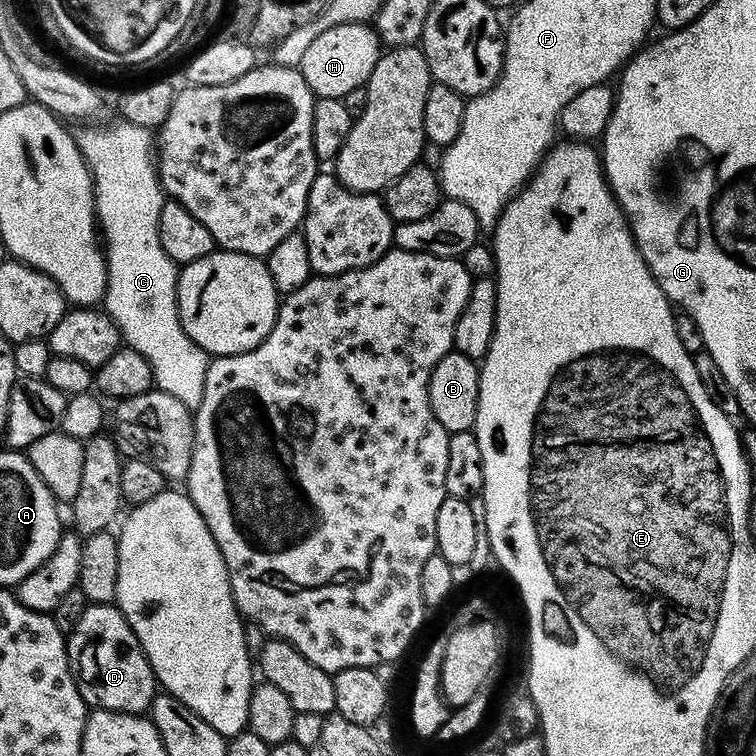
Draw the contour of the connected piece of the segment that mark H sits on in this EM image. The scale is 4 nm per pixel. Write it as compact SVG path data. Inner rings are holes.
M364 22L339 24L318 34L318 38L314 38L310 46L306 46L306 54L302 54L302 62L298 69L316 98L325 96L339 100L350 94L350 90L367 85L380 55L382 45L375 27Z

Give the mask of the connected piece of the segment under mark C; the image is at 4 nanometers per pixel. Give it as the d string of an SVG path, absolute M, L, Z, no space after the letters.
M117 119L115 123L108 124L105 128L84 126L81 127L84 128L81 132L75 133L76 145L84 155L86 166L92 175L92 187L96 194L96 219L102 233L104 263L108 266L102 308L116 324L123 343L138 350L138 354L142 354L142 358L150 362L153 377L164 376L163 391L185 402L199 402L206 386L210 357L189 338L182 326L176 305L178 266L168 257L166 250L162 250L162 242L158 238L158 214L162 214L166 193L156 171L154 136L149 129L134 126L125 120Z

